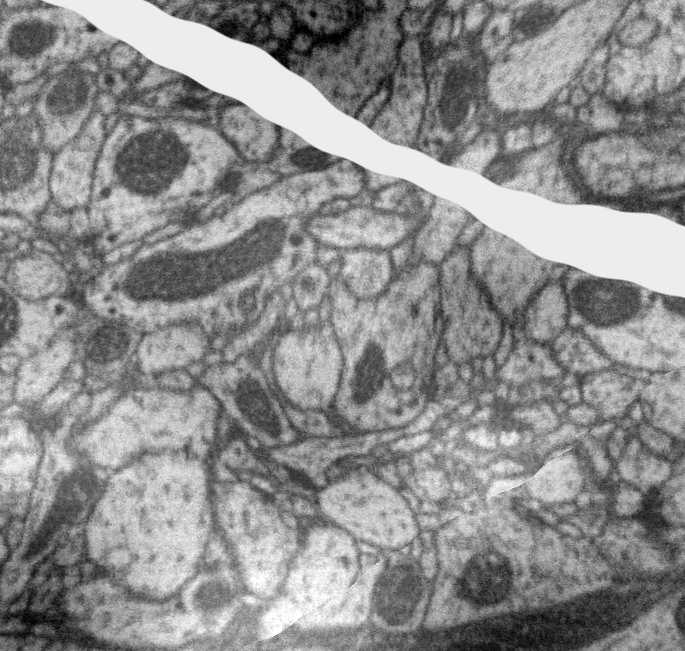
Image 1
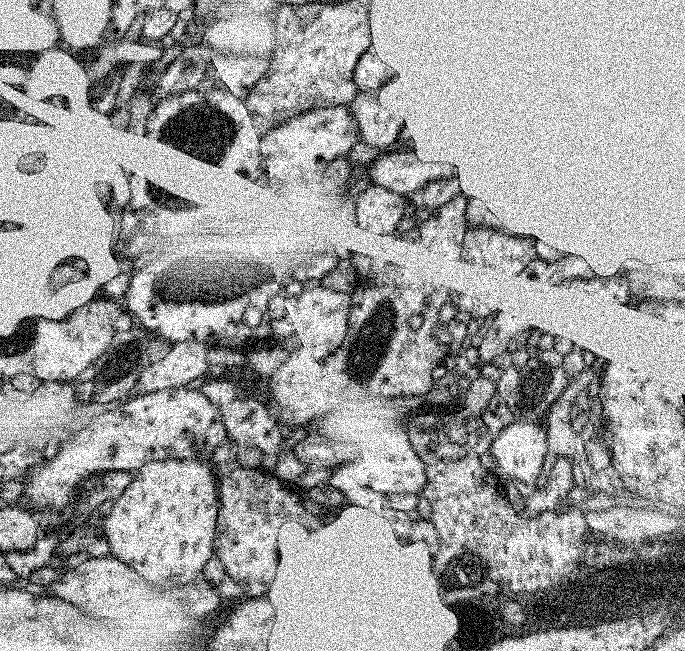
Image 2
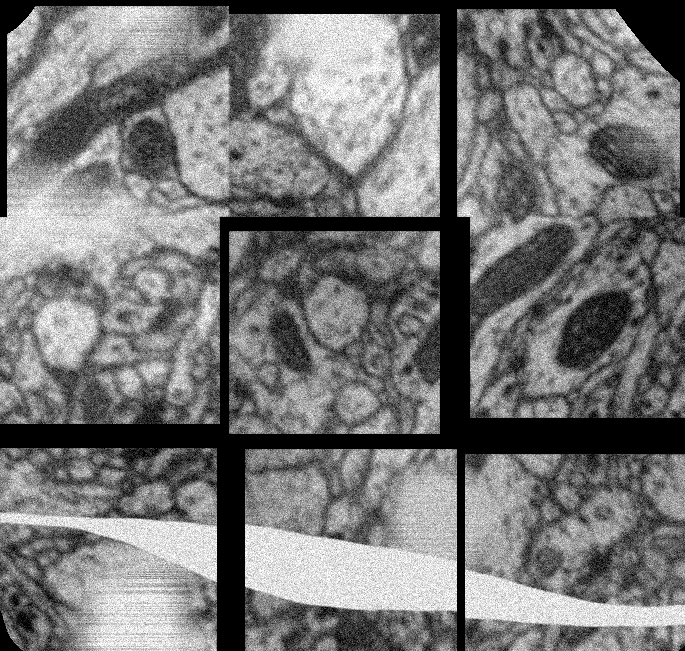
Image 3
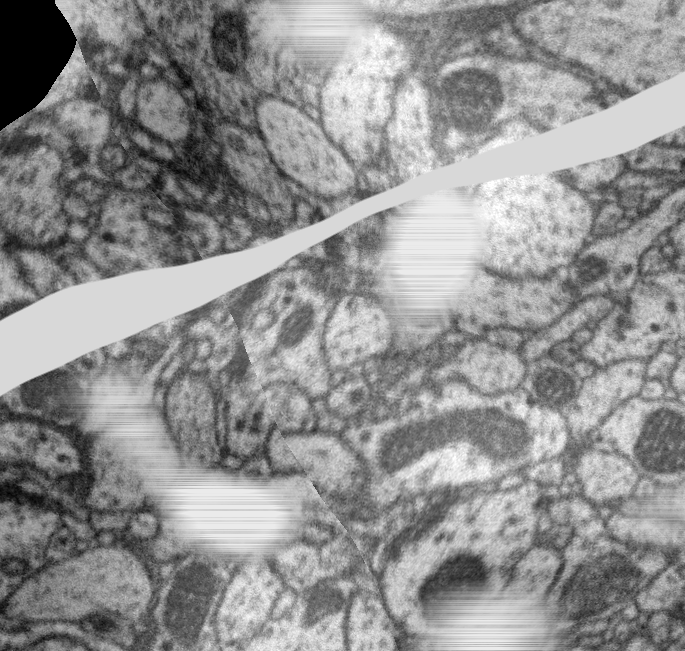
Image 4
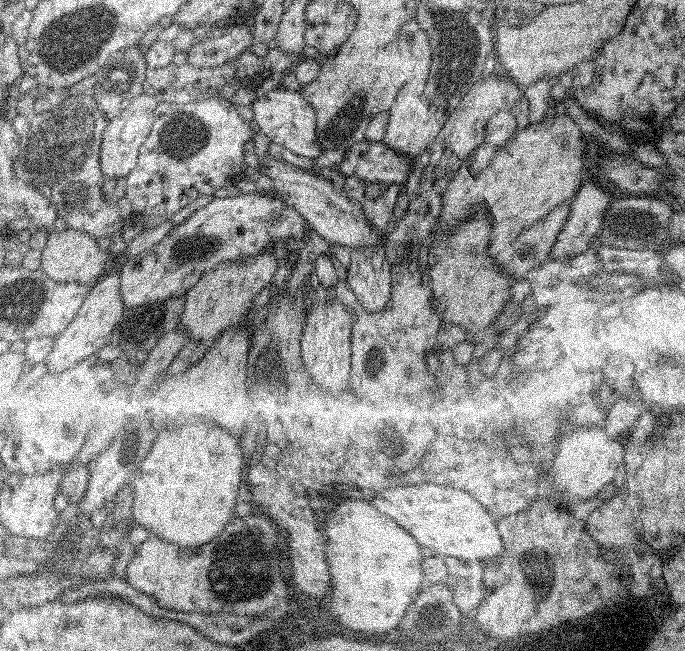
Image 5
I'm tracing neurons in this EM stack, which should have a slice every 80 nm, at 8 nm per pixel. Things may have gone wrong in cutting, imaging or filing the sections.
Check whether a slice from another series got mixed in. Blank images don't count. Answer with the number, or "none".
none

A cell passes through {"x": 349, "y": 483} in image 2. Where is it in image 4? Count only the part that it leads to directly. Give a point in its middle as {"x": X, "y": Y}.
{"x": 298, "y": 147}

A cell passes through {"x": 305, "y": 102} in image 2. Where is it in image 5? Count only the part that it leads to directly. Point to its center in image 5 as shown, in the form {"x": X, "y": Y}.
{"x": 370, "y": 5}

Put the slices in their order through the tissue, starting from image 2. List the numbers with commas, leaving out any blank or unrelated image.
2, 3, 1, 4, 5

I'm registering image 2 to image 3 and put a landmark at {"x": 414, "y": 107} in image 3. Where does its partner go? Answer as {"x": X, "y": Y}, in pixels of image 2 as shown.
{"x": 144, "y": 451}

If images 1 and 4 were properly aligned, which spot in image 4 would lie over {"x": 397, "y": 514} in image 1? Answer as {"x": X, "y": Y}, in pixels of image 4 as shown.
{"x": 285, "y": 148}

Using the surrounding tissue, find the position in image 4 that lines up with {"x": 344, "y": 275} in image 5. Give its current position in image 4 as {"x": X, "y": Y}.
{"x": 311, "y": 402}

